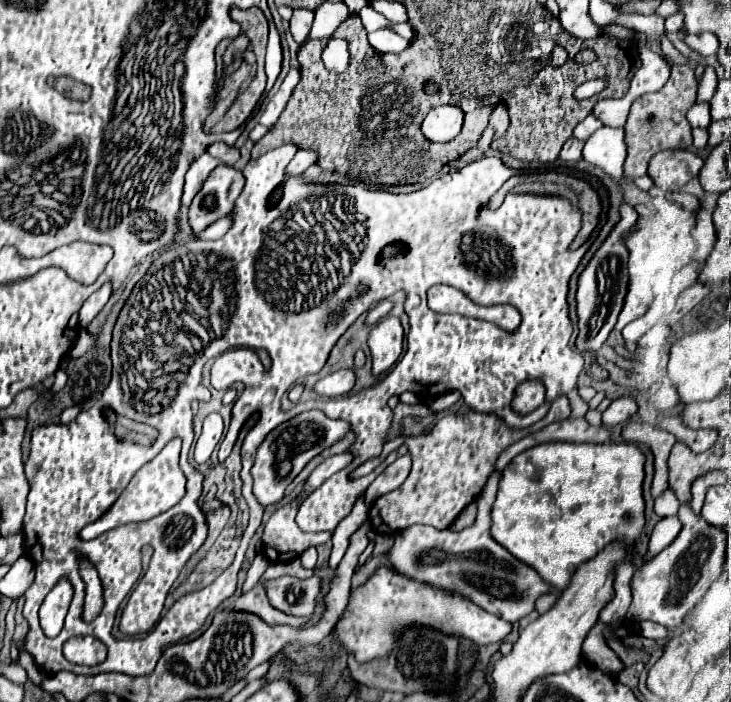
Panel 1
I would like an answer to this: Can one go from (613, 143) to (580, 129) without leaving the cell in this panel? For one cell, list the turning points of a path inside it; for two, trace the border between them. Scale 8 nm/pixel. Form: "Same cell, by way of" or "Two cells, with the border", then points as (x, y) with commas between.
Two cells, with the border (585, 142), (597, 130), (599, 130), (599, 128), (602, 128), (604, 125)

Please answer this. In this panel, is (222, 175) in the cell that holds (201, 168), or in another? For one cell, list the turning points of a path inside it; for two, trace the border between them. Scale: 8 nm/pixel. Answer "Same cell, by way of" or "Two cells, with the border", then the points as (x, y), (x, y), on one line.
Two cells, with the border (189, 208), (193, 198), (201, 190), (209, 174), (220, 163)

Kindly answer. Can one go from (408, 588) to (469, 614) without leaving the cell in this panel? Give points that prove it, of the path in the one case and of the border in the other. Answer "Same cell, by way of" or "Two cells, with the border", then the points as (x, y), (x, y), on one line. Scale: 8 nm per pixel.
Same cell, by way of (437, 604)

